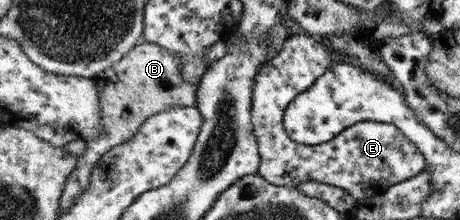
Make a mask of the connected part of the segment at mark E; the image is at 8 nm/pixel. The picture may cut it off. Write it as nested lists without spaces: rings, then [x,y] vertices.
[[[302,33],[283,43],[282,50],[270,58],[258,71],[253,92],[253,125],[261,151],[258,174],[271,184],[297,187],[305,182],[322,182],[346,190],[356,201],[383,194],[394,184],[402,183],[425,170],[426,159],[414,141],[394,124],[361,121],[352,124],[342,135],[329,143],[307,145],[283,138],[281,118],[286,108],[313,86],[333,66],[327,46],[315,42],[315,37]]]

